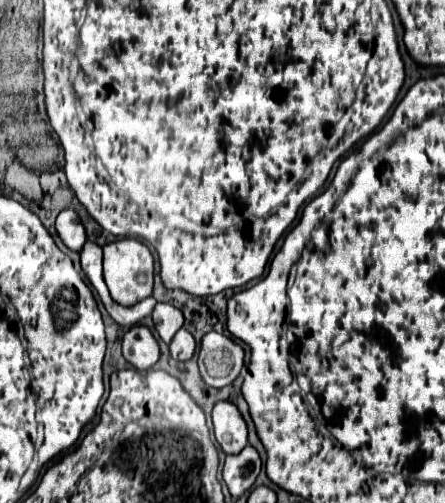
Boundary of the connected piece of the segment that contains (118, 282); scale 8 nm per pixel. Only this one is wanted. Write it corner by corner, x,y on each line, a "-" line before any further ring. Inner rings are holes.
118,239
102,247
104,251
104,281
112,299
120,305
136,305
140,299
152,295
154,257
150,249
138,239

